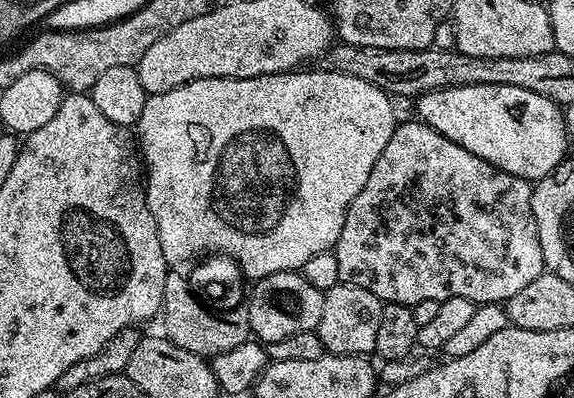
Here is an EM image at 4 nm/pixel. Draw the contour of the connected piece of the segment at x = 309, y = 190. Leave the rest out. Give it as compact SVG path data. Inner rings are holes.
M300 68L287 74L267 74L253 78L203 78L182 84L170 92L149 96L138 123L138 149L146 171L150 216L154 216L154 224L158 228L164 259L169 264L192 264L205 256L233 258L245 279L255 280L274 272L299 271L306 260L310 260L310 256L332 250L342 232L342 224L354 196L362 192L362 184L366 184L374 168L374 160L382 156L382 148L390 144L390 136L396 131L398 117L392 111L392 102L393 99L385 90L380 90L366 80L358 80L358 76L346 76L342 72L326 72L315 68Z

